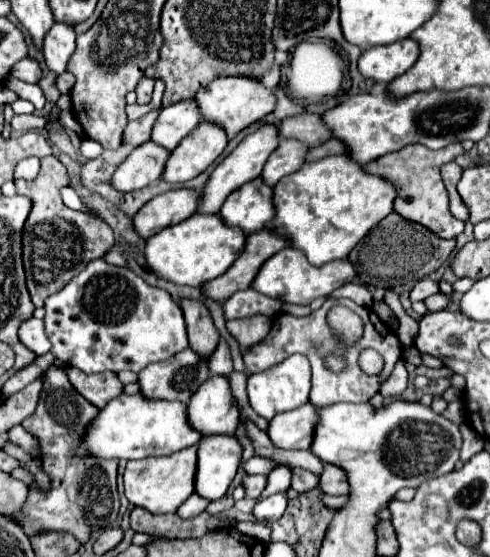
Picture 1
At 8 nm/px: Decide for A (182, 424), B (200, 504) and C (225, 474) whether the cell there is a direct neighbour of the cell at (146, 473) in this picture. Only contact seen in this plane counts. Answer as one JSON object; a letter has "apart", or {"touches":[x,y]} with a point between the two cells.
{"A":{"touches":[162,455]},"B":{"touches":[185,500]},"C":{"touches":[196,468]}}

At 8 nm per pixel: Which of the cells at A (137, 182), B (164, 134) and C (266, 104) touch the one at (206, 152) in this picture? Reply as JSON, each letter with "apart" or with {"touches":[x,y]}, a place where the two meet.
{"A":{"touches":[166,164]},"B":{"touches":[185,136]},"C":{"touches":[218,124]}}

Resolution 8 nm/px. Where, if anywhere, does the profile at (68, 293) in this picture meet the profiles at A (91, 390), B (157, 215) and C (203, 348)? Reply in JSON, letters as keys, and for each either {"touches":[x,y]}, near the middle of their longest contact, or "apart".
{"A":{"touches":[91,373]},"B":"apart","C":{"touches":[185,322]}}

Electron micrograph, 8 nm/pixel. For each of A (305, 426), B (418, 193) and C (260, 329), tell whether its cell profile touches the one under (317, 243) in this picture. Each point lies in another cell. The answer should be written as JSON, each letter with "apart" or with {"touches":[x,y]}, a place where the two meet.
{"A":"apart","B":{"touches":[385,178]},"C":"apart"}

